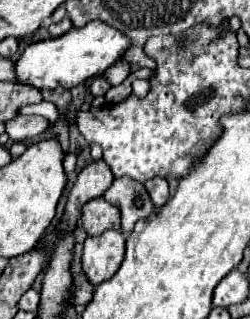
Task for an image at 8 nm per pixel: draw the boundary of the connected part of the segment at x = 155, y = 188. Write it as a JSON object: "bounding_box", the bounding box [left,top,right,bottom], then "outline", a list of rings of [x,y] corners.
{"bounding_box":[144,178,170,208],"outline":[[[164,178],[148,180],[144,186],[146,186],[146,190],[148,190],[148,194],[150,194],[152,202],[156,204],[156,208],[162,208],[162,206],[168,202],[170,192],[168,192],[168,182],[166,182]]]}

